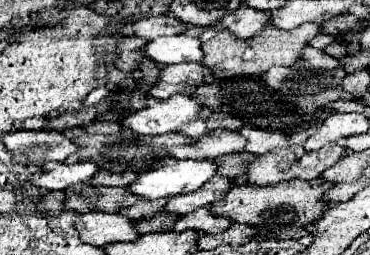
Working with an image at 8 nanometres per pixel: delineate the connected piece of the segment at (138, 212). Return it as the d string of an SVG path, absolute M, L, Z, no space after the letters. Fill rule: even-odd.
M140 198L138 204L124 208L122 214L124 214L126 218L130 218L130 220L136 222L136 220L142 220L142 218L154 216L156 212L162 212L164 206L166 206L166 202L168 202L168 200L144 200L144 198Z

